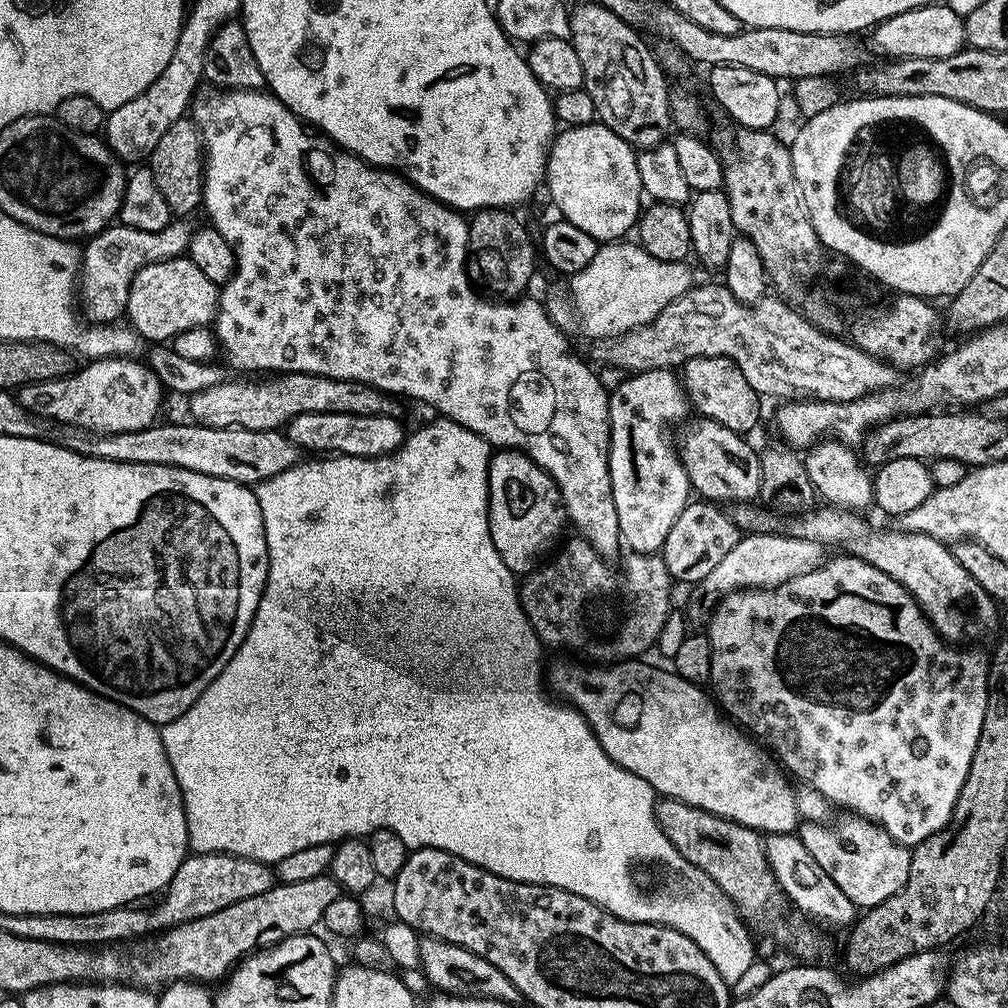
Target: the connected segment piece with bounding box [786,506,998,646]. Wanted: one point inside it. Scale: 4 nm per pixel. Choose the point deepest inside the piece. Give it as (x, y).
(960, 611)

